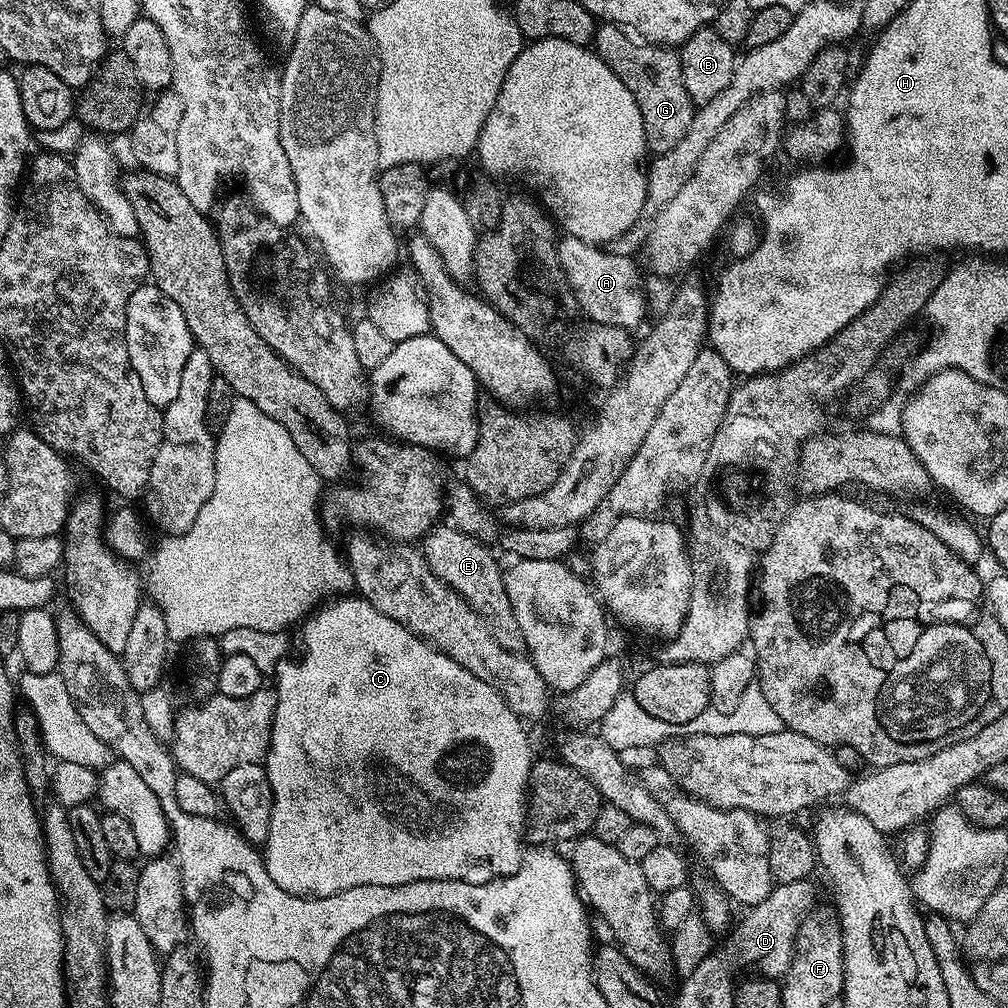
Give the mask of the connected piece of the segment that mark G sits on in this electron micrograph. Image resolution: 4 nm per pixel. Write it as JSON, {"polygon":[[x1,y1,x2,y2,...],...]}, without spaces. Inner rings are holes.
{"polygon":[[611,22,601,23,597,27,594,51,597,56,602,58,602,62,606,62,606,66,610,66,610,70,614,70,614,74,618,74,618,78,622,78,622,86,626,86,626,90,630,90,630,94,634,94,634,102,638,102,638,106,642,110,642,126,646,130,649,153,665,152,677,145,682,139,682,134,686,134,694,111,692,99,686,90,679,51,672,46,641,42,629,35,621,25]]}

